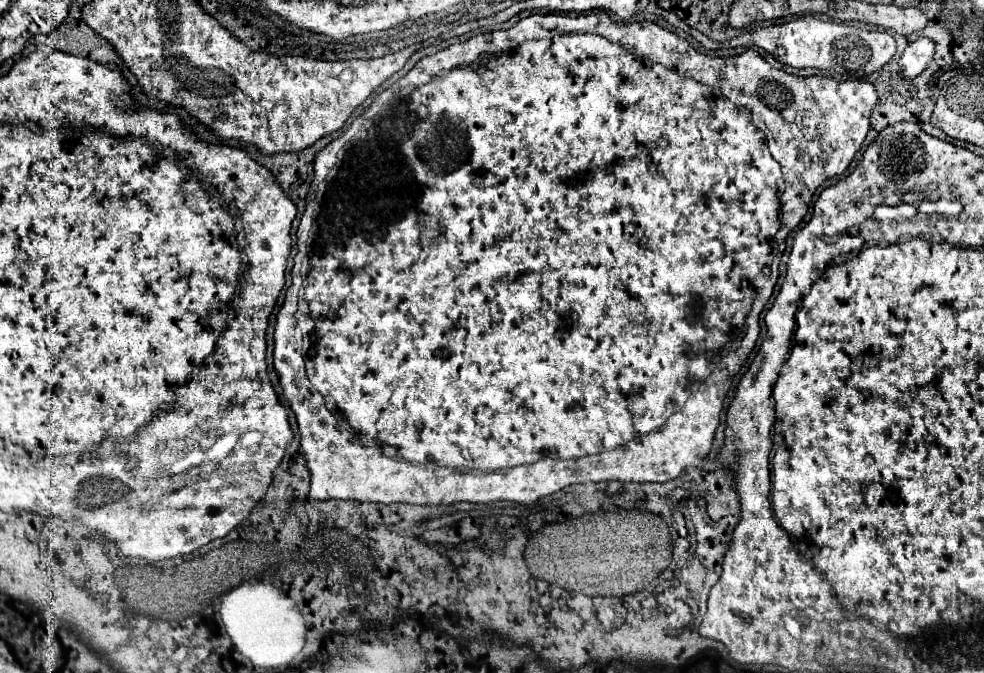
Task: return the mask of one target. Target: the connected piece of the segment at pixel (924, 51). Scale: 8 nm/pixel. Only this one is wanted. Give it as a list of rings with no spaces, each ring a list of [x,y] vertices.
[[[918,38],[906,46],[906,50],[900,56],[900,72],[904,78],[916,78],[922,74],[928,66],[928,62],[934,58],[936,44],[930,38]]]

